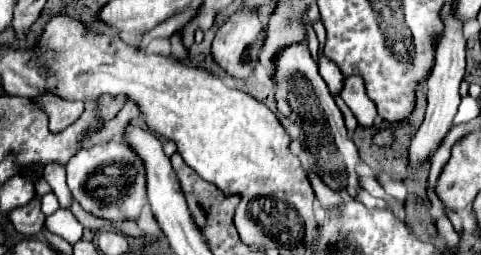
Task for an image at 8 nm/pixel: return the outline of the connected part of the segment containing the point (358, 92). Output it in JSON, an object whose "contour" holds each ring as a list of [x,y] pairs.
{"contour":[[[347,76],[343,80],[341,98],[351,108],[351,112],[355,114],[355,118],[361,126],[367,126],[367,128],[377,126],[377,122],[379,122],[377,106],[369,100],[369,96],[365,92],[365,84],[361,82],[361,76]]]}

